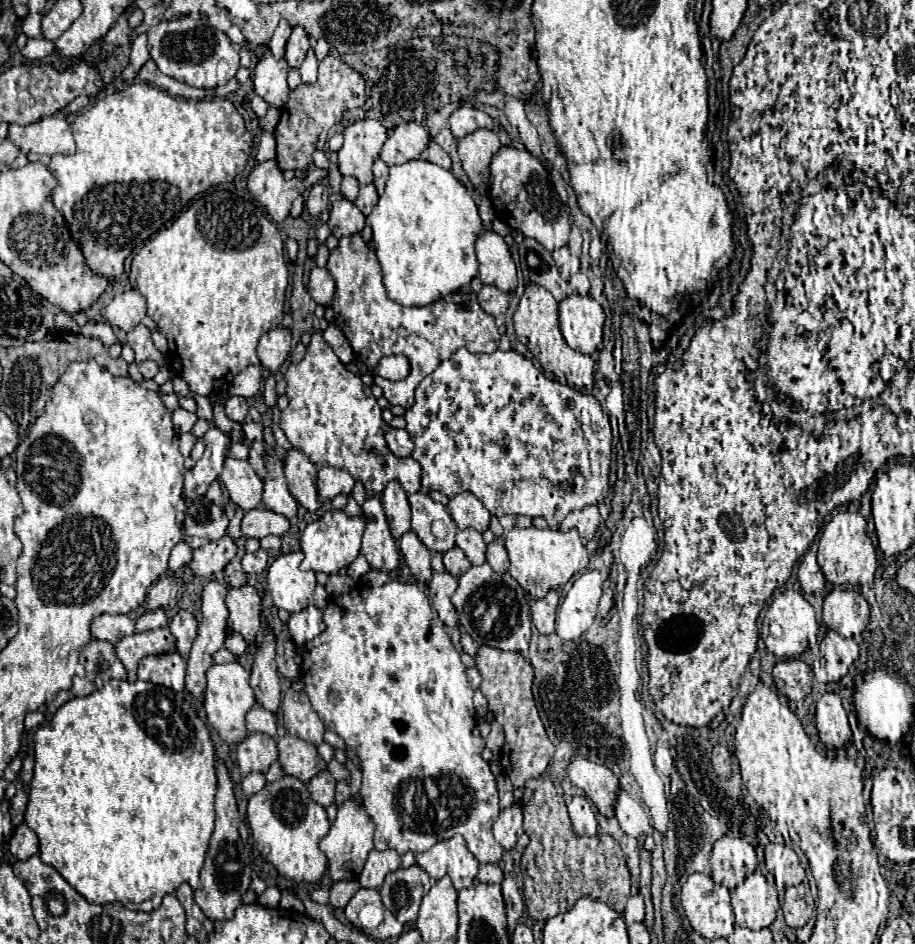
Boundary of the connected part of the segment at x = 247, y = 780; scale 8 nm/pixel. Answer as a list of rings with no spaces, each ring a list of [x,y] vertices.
[[[250,773],[250,775],[246,775],[242,779],[242,791],[244,791],[246,797],[254,795],[256,791],[260,791],[264,785],[266,785],[266,779],[264,779],[262,773]]]

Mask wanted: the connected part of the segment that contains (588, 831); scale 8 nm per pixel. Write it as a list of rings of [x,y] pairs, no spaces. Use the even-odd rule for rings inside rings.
[[[572,797],[568,803],[568,815],[572,821],[574,835],[580,835],[580,837],[596,835],[598,823],[596,823],[596,817],[586,797]]]

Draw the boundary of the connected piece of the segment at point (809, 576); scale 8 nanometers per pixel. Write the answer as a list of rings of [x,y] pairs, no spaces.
[[[810,549],[804,555],[804,559],[798,567],[798,581],[800,581],[800,587],[806,595],[812,595],[812,593],[818,593],[824,589],[826,579],[824,579],[824,575],[816,563],[816,551],[814,549]]]

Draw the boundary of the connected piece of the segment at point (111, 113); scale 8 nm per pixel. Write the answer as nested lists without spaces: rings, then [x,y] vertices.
[[[132,83],[132,85],[128,85],[122,91],[96,97],[96,101],[92,101],[74,119],[72,133],[74,133],[74,141],[76,141],[76,153],[72,157],[68,157],[68,155],[54,155],[52,161],[50,161],[50,165],[48,165],[48,169],[58,179],[58,187],[52,193],[52,201],[54,201],[56,209],[60,209],[64,213],[64,219],[68,221],[68,229],[72,229],[72,235],[76,237],[76,241],[80,241],[80,247],[84,249],[84,257],[86,257],[90,269],[94,273],[100,273],[102,277],[108,277],[110,283],[116,283],[120,279],[120,275],[124,271],[124,259],[130,255],[130,251],[136,245],[140,245],[142,241],[146,241],[158,229],[170,225],[184,211],[184,207],[188,205],[190,199],[194,199],[202,191],[208,191],[210,187],[216,187],[220,183],[232,181],[238,173],[242,173],[244,167],[246,167],[246,159],[250,155],[250,147],[252,147],[252,135],[246,131],[244,119],[236,111],[236,107],[232,105],[232,101],[228,101],[228,99],[188,101],[188,99],[182,99],[182,97],[172,97],[164,89],[154,87],[150,83]]]

